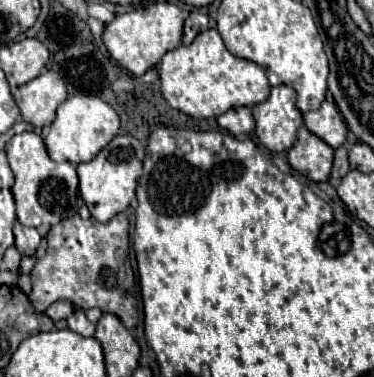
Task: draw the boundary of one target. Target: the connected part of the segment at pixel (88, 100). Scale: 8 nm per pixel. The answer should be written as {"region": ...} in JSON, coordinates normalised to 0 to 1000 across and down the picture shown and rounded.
{"region":[[[235,249],[187,255],[176,260],[176,271],[166,271],[166,281],[155,281],[150,318],[139,324],[118,382],[144,430],[219,435],[241,430],[316,355],[316,340],[321,340],[321,313],[289,271]]]}

